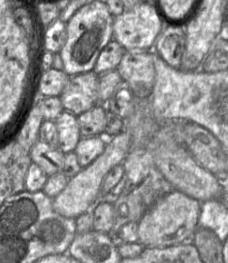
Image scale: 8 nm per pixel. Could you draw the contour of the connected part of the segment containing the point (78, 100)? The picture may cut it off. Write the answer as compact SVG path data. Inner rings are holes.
M94 71L70 76L59 96L64 110L78 116L99 104L98 80Z

